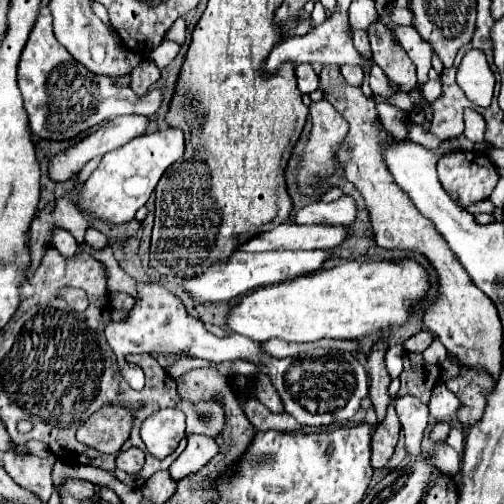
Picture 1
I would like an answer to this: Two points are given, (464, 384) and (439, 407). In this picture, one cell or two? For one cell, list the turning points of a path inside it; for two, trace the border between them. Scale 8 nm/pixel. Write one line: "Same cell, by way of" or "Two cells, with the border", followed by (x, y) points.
Two cells, with the border (445, 382), (448, 388), (461, 400), (460, 409), (456, 412), (455, 417)

